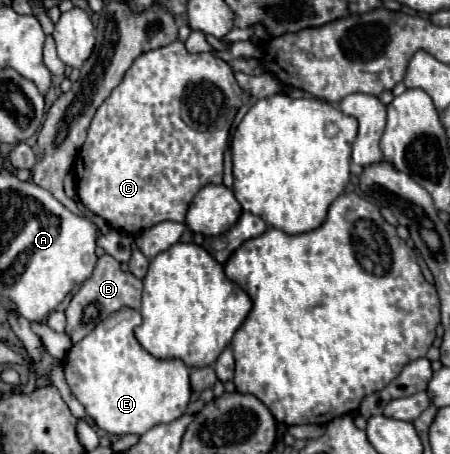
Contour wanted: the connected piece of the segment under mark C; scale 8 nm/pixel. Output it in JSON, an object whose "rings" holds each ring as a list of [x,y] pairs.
{"rings":[[[178,40],[160,50],[144,52],[96,110],[88,138],[78,152],[84,170],[82,174],[74,170],[74,178],[84,208],[128,234],[138,234],[164,220],[184,222],[194,194],[206,184],[222,184],[224,150],[240,94],[232,68],[210,52],[190,54]]]}

